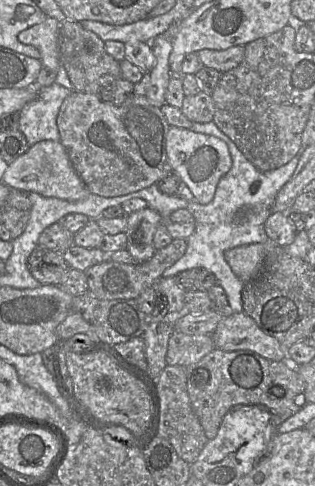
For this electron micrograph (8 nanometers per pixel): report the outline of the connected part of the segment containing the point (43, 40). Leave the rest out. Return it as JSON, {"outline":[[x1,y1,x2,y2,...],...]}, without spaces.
{"outline":[[47,17,42,23,36,24,18,34,22,44,35,47,41,57,42,67,58,71,60,66,58,35,60,23,52,17]]}

